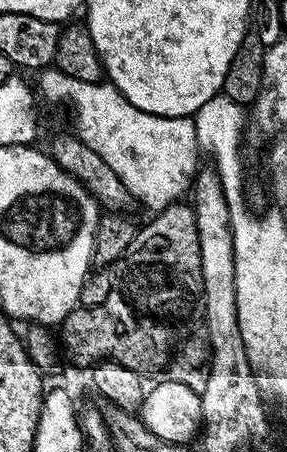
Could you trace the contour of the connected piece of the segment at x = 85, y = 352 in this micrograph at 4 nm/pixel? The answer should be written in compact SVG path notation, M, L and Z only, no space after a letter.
M177 202L169 208L159 209L153 216L156 217L145 228L141 227L137 231L134 242L130 242L128 253L122 259L116 261L114 265L114 286L110 290L106 302L102 302L102 306L94 306L93 308L78 306L62 321L62 329L64 328L64 340L62 336L63 351L65 348L68 351L69 358L80 368L88 370L105 360L113 360L122 366L130 366L130 370L141 374L156 372L159 368L167 369L178 345L201 323L204 315L204 279L202 278L202 254L200 253L198 226L196 225L196 209L191 203Z

